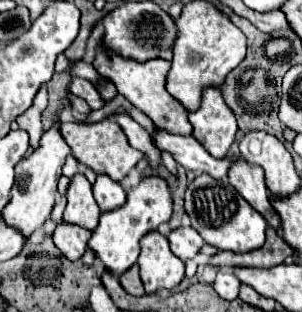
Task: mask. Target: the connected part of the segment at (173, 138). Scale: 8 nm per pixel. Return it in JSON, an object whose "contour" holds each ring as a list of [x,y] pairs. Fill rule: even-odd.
{"contour":[[[155,130],[151,138],[159,150],[169,152],[177,160],[177,164],[181,164],[185,170],[193,170],[195,174],[205,172],[213,178],[225,178],[229,172],[231,158],[223,158],[223,160],[213,158],[193,136]]]}

